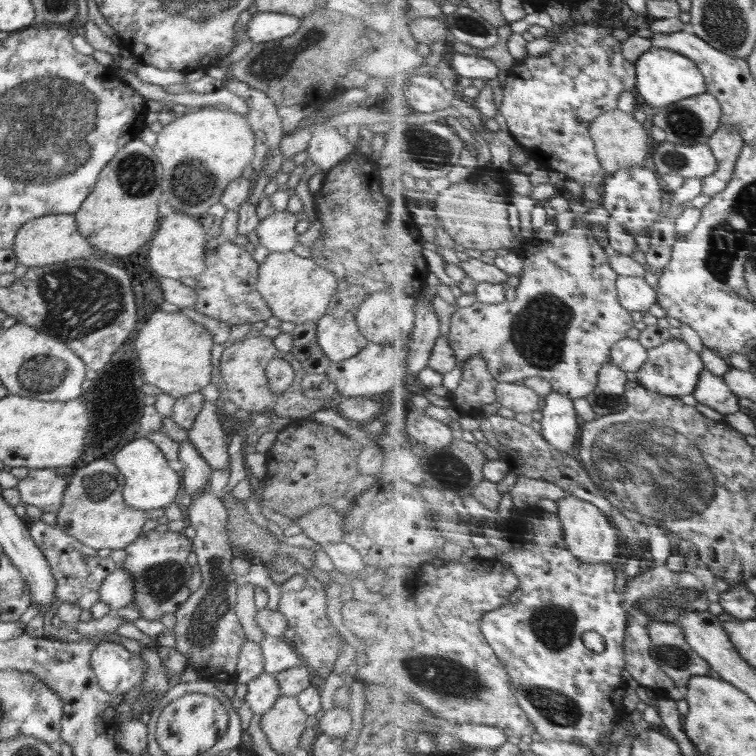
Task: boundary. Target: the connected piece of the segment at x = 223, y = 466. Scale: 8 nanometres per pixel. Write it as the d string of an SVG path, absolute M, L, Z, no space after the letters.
M204 402L204 408L189 429L189 442L196 448L202 459L210 464L213 470L229 471L228 442L226 432L220 423L221 415L216 413L215 404Z

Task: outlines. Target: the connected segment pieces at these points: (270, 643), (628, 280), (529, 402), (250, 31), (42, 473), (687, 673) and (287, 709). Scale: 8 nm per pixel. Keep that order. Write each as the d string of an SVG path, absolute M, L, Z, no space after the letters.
M264 635L259 642L264 659L264 670L275 676L283 670L304 664L302 657L283 637Z
M624 275L618 279L617 287L622 306L630 312L646 312L659 304L659 292L652 288L644 278Z
M523 382L500 383L497 388L498 403L516 413L533 413L540 410L544 396Z
M252 10L252 13L252 17L246 24L246 32L249 40L254 44L290 36L300 26L298 16L262 13L259 10Z
M32 469L28 477L20 480L16 489L20 491L21 503L37 506L43 512L57 513L62 506L62 497L69 484L58 476L56 469Z
M654 621L649 624L649 633L653 642L653 657L666 672L688 690L690 681L696 675L708 675L713 666L696 652L686 640L684 629L678 623Z
M281 695L260 719L268 744L278 755L293 753L306 728L306 714L295 697Z

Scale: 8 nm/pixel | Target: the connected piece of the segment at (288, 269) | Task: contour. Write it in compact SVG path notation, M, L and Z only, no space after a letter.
M294 251L270 252L264 262L259 264L256 290L276 318L297 325L317 322L326 312L337 285L337 278L332 271L318 266L311 258L299 256Z

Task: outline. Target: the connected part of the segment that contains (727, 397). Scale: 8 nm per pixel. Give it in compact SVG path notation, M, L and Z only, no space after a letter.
M711 370L702 373L701 384L694 396L702 405L715 409L725 417L744 410L740 406L737 392L734 392L724 377L714 374Z

